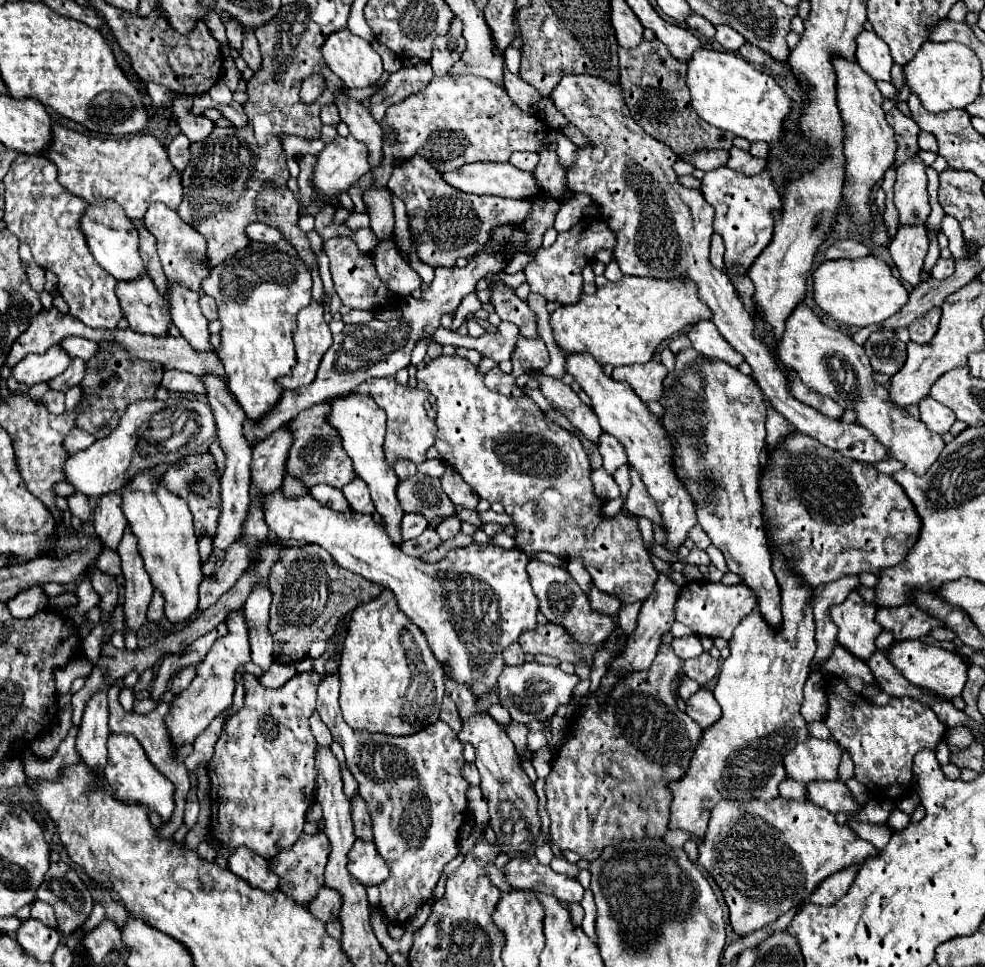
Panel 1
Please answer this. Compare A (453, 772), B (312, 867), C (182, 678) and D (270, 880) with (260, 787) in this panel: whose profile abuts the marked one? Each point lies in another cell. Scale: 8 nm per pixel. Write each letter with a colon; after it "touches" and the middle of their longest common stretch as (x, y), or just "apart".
A: touches (316, 693)
B: touches (295, 842)
C: apart
D: touches (250, 850)

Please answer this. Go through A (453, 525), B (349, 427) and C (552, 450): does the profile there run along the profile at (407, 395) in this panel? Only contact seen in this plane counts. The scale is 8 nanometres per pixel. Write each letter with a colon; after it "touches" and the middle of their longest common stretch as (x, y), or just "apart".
A: apart
B: touches (385, 423)
C: touches (435, 432)

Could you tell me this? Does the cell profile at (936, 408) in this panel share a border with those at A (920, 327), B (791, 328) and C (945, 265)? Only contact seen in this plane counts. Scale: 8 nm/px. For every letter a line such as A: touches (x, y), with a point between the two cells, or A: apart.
A: apart
B: touches (929, 428)
C: apart

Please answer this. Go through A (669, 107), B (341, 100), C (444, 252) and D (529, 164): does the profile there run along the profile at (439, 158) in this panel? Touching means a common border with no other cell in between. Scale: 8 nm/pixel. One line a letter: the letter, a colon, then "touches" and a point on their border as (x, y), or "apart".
A: apart
B: touches (381, 146)
C: touches (408, 160)
D: touches (522, 150)

